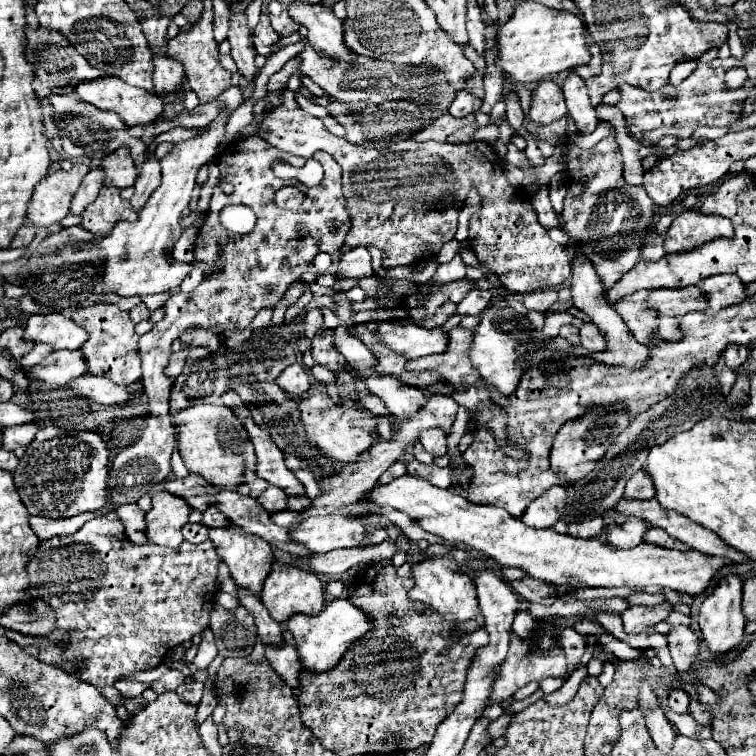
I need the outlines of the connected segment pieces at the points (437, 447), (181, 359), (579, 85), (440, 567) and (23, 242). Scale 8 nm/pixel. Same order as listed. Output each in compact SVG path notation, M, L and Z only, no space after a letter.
M433 428L433 430L425 430L419 434L419 442L423 444L423 448L431 454L431 456L443 456L447 452L447 446L445 446L445 434L443 430L439 428Z
M185 350L172 354L169 366L167 366L167 376L177 378L185 366L185 360L187 360L187 352Z
M571 74L563 84L563 94L565 94L569 116L575 120L579 134L591 134L597 128L599 118L589 102L585 82L577 74Z
M451 556L427 558L419 564L415 564L413 572L411 572L411 578L413 578L415 586L409 590L409 598L431 606L441 616L453 614L459 622L477 620L479 624L483 624L483 616L481 616L481 608L479 608L477 592L475 592L475 582L469 574L465 574L461 570L455 570L455 568L459 568L459 566L455 564L455 560Z
M23 226L23 228L17 232L15 240L13 240L13 248L15 248L15 246L29 246L35 236L37 236L37 228L35 228L35 226Z

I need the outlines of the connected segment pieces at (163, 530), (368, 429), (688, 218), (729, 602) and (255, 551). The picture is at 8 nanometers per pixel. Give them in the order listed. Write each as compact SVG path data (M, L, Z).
M171 492L153 494L153 508L147 512L147 538L151 544L179 546L185 538L181 528L189 522L193 508Z
M315 394L307 400L301 400L299 410L301 410L301 422L307 430L307 438L311 440L311 444L333 460L357 462L359 456L367 452L375 442L377 416L371 414L369 410L361 412L357 402L349 398L341 398L339 402L333 402L329 394Z
M689 210L675 218L673 226L665 234L665 252L689 252L699 244L707 244L715 238L731 238L733 224L723 216L705 216Z
M727 576L721 578L719 586L713 590L713 594L709 594L705 598L705 602L701 604L699 610L699 628L703 634L703 640L707 642L709 650L719 656L719 654L727 654L733 648L737 648L743 642L743 634L745 634L745 618L741 612L741 584L743 580L737 576Z
M239 526L211 528L209 538L213 540L219 558L229 566L231 578L235 580L237 588L247 588L253 596L259 596L261 594L261 588L263 588L263 580L271 572L271 564L273 564L273 560L271 560L271 552L273 552L271 546L263 538L253 536L253 534L247 534Z

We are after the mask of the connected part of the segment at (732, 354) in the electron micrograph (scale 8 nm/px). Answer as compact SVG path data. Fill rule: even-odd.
M729 346L723 356L725 356L727 366L731 370L737 370L749 358L749 348L747 346Z

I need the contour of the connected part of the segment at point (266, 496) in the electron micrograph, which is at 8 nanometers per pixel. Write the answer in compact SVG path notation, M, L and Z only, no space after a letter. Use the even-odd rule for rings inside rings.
M269 486L259 498L257 502L269 512L279 512L279 510L285 510L287 508L287 494L281 490L281 488L275 488L275 486Z

